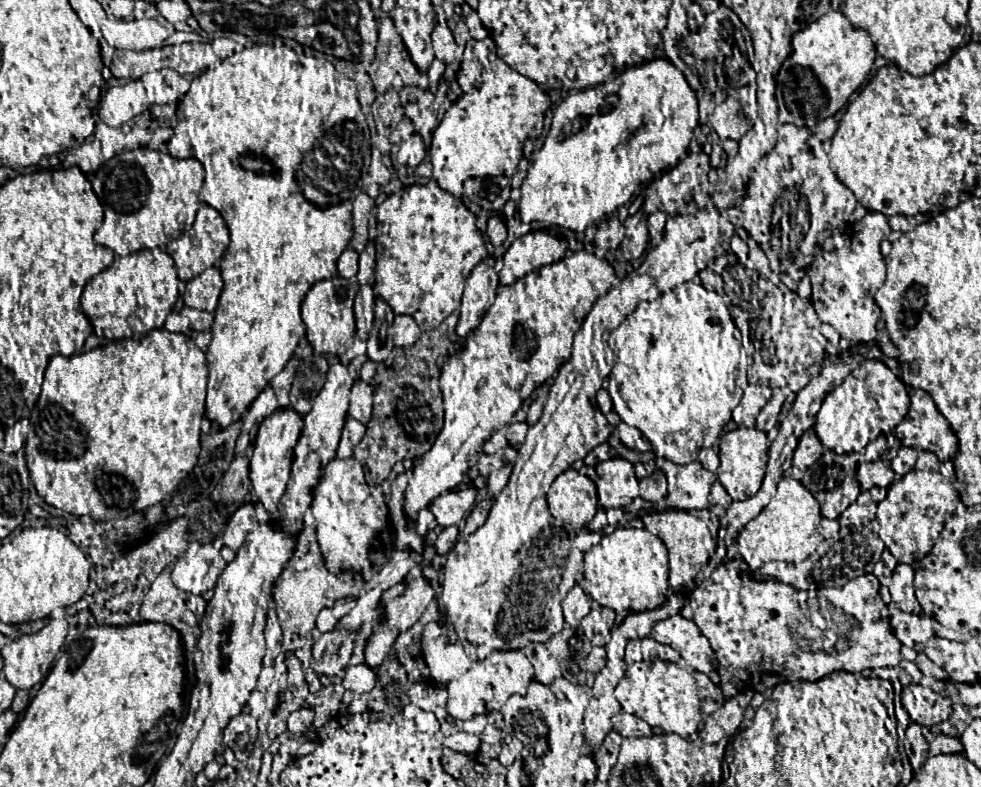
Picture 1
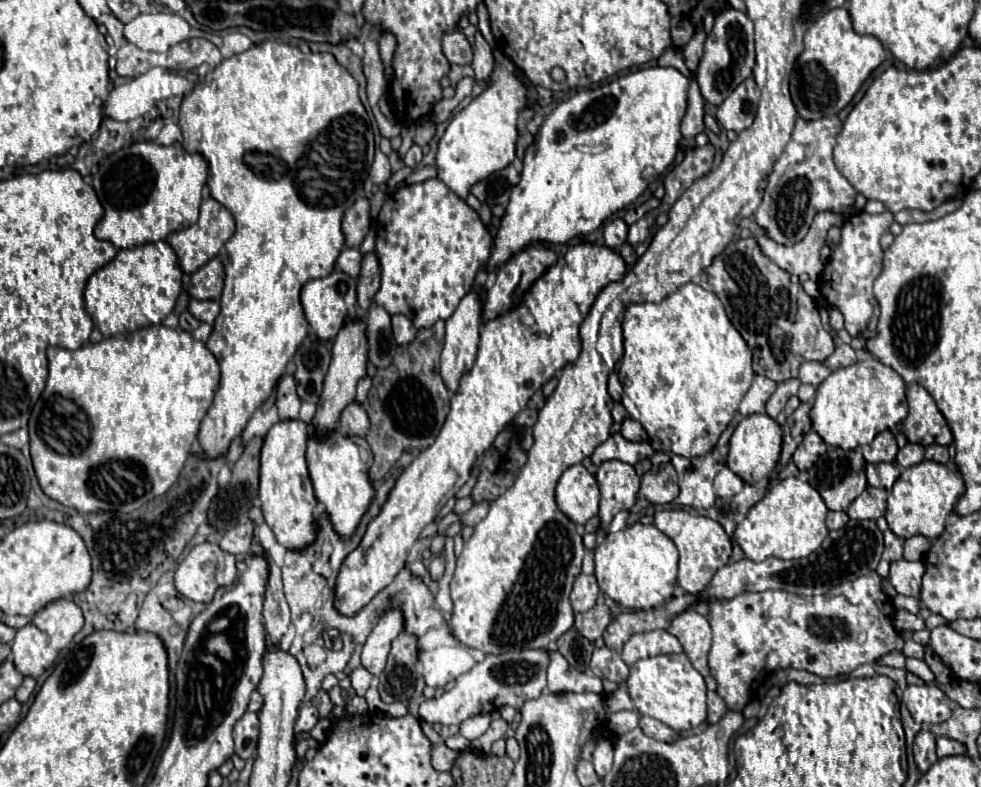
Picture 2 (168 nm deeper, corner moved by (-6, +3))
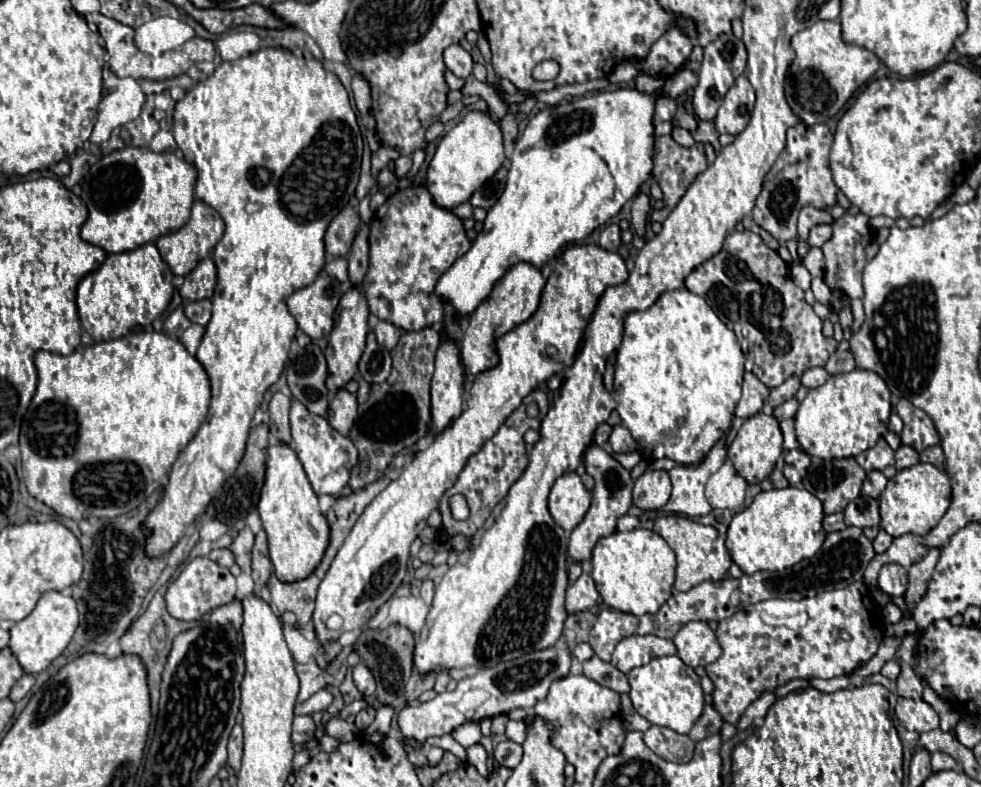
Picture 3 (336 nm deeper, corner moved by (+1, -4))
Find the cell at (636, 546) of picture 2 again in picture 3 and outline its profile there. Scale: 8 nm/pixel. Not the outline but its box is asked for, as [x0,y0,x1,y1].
[593,529,675,613]

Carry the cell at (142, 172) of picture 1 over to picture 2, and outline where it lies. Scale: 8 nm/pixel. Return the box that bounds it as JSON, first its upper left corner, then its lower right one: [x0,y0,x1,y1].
[94,142,208,248]

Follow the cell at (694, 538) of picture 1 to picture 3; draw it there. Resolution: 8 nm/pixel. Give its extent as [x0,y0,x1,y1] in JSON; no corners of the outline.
[655,515,733,591]

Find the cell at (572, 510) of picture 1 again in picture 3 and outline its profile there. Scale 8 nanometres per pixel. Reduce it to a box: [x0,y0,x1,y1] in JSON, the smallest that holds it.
[549,473,591,531]

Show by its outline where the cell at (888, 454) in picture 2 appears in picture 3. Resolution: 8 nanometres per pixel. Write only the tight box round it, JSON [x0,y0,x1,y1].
[855,439,893,471]

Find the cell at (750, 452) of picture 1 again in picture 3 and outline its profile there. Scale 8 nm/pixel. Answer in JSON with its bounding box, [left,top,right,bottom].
[729,413,783,485]

